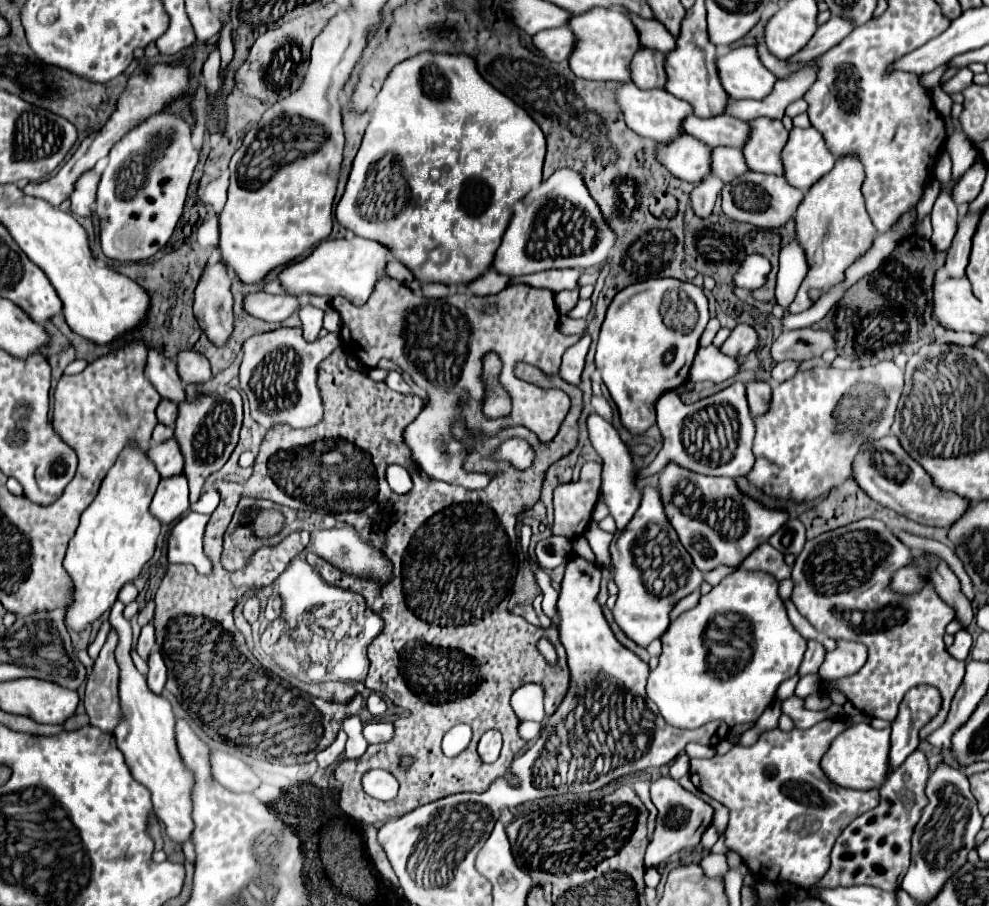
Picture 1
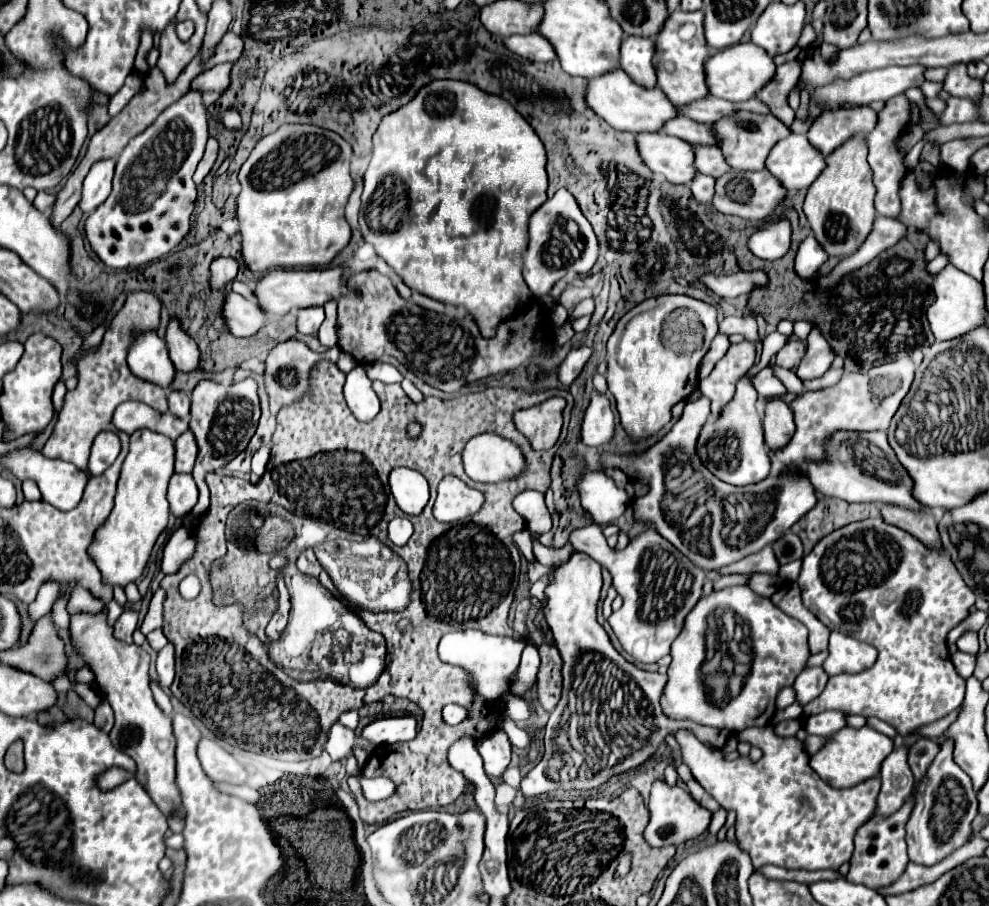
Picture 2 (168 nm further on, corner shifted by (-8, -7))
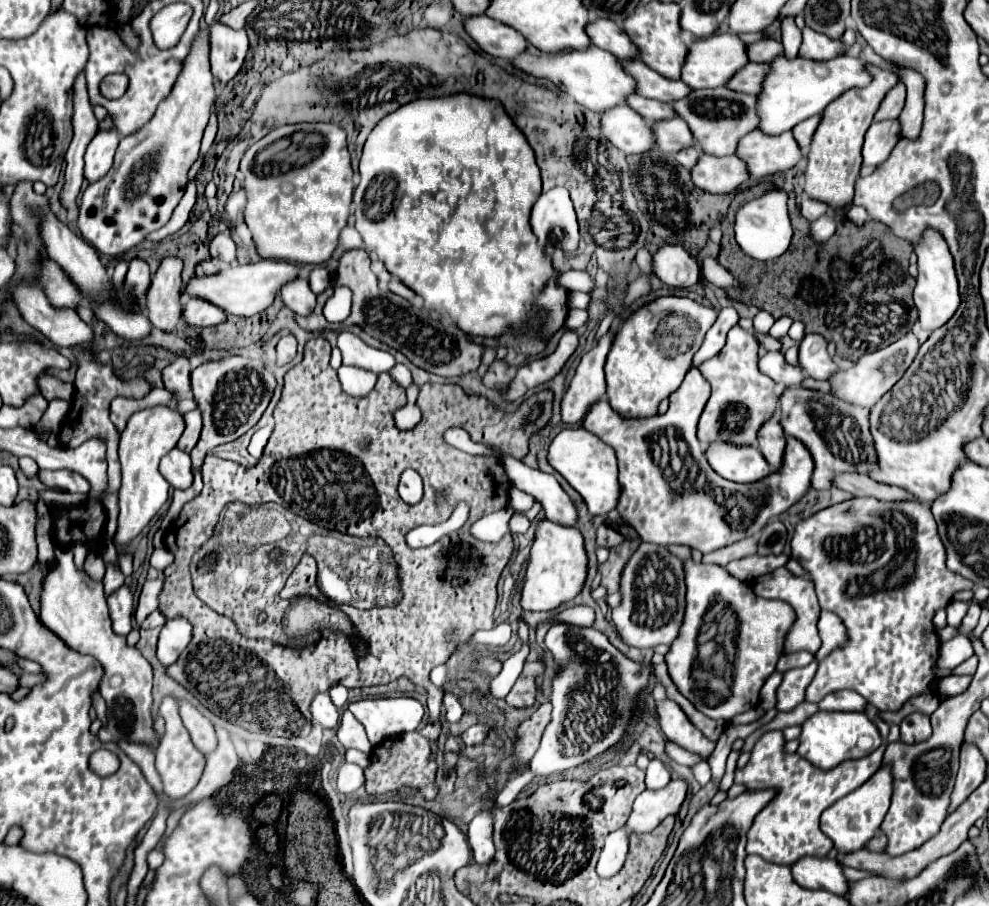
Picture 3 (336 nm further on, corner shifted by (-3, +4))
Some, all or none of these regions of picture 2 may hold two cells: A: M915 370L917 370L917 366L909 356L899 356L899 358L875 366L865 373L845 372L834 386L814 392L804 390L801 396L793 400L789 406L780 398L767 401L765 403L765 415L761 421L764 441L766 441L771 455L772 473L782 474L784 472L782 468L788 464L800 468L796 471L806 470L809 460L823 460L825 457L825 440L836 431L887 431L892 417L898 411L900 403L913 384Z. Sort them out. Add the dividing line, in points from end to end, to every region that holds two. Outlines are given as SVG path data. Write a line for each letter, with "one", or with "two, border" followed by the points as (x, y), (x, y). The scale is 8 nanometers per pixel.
A: two, border (790, 406), (795, 430), (784, 447), (770, 452)

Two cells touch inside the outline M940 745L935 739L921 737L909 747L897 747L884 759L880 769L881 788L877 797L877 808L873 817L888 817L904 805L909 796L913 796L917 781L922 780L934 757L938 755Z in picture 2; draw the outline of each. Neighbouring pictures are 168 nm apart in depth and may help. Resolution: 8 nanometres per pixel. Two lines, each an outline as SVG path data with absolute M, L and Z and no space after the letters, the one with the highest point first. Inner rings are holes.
M921 737L907 747L907 763L916 781L922 780L922 777L926 775L926 770L930 767L934 757L938 755L938 751L940 751L940 745L935 742L935 739L926 737Z
M897 747L884 759L880 769L881 788L873 817L888 817L913 796L916 779L907 763L907 747Z

